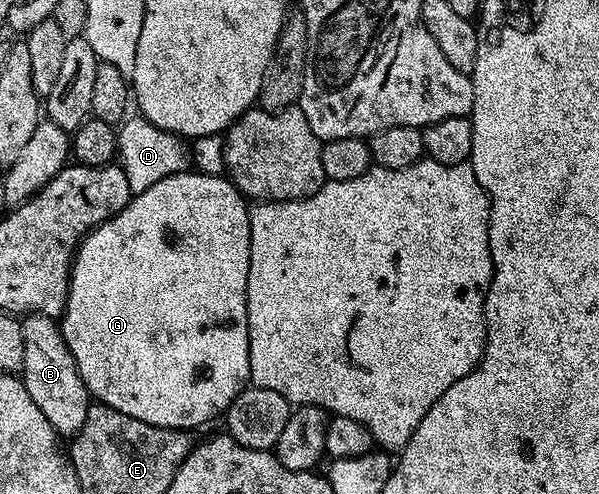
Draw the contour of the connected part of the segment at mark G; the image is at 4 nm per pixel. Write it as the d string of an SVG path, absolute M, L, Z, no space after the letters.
M187 171L168 175L168 179L160 179L160 183L148 187L148 191L136 193L131 196L130 201L115 217L105 221L103 225L98 225L92 232L87 233L82 239L82 244L78 246L74 254L74 264L70 267L70 290L66 293L66 310L62 312L60 318L60 328L62 338L68 343L72 351L72 359L76 359L76 367L80 379L84 379L86 390L89 391L91 398L99 405L107 405L108 408L116 410L124 415L132 415L132 419L140 419L144 423L152 423L156 427L165 429L185 429L195 431L201 425L206 425L209 421L214 421L223 416L230 404L247 388L250 381L250 344L248 343L248 307L246 306L246 292L248 291L248 267L250 266L250 211L247 198L230 180L229 176L219 175L218 173L200 173L197 171Z

